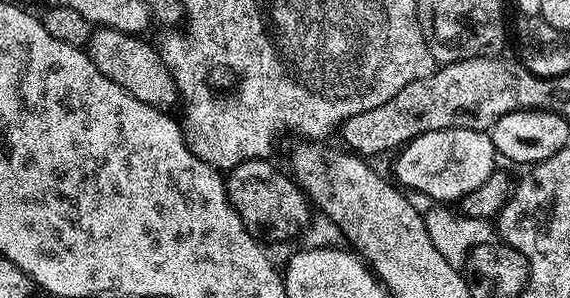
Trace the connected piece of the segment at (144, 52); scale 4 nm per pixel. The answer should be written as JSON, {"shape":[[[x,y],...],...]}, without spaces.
{"shape":[[[99,26],[91,29],[90,39],[86,41],[84,49],[92,64],[96,64],[96,68],[100,68],[100,72],[104,72],[112,84],[120,84],[120,88],[136,96],[140,104],[148,104],[157,110],[173,111],[173,106],[177,107],[180,102],[176,80],[172,80],[172,72],[168,72],[161,49],[146,40],[136,34],[116,32],[116,28]]]}

